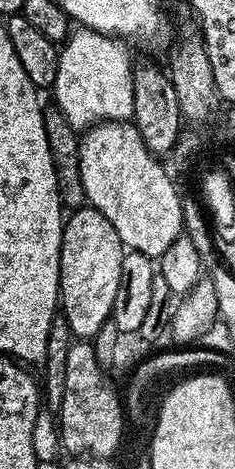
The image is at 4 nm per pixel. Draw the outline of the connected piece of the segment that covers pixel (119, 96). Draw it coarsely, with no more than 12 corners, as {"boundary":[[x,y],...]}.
{"boundary":[[76,27],[54,107],[76,130],[134,114],[122,39]]}

